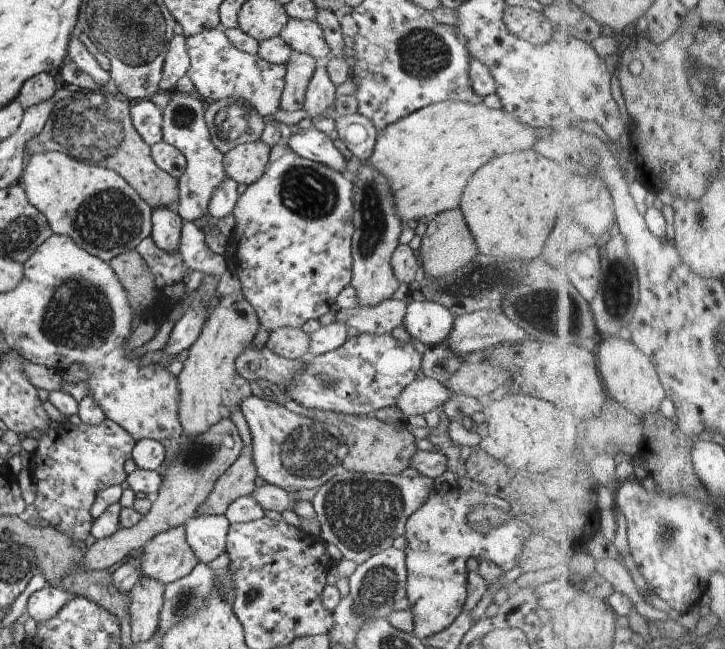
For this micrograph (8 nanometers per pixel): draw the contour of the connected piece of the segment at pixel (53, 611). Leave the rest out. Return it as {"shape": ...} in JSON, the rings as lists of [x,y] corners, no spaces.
{"shape":[[[46,584],[41,590],[30,596],[26,616],[30,616],[37,624],[44,622],[44,620],[56,616],[60,612],[60,608],[74,597],[75,595],[70,590]]]}

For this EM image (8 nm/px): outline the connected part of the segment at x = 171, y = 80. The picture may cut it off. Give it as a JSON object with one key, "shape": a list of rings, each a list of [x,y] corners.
{"shape":[[[174,35],[169,42],[169,52],[163,64],[159,90],[165,92],[176,88],[178,80],[187,74],[190,68],[190,56],[183,35]]]}

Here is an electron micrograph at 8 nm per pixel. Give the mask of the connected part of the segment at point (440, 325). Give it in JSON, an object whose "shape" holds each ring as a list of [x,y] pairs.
{"shape":[[[413,301],[407,305],[403,324],[408,334],[427,347],[440,345],[452,332],[450,310],[434,301]]]}

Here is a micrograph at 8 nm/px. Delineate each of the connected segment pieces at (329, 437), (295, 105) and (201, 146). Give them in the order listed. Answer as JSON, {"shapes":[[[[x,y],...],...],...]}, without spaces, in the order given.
{"shapes":[[[[248,396],[239,409],[246,418],[252,434],[253,462],[257,475],[267,485],[286,491],[317,489],[343,472],[343,459],[347,446],[340,430],[332,424],[324,424],[309,416],[290,412],[286,406]]],[[[291,50],[288,63],[284,65],[287,72],[280,102],[280,108],[284,112],[302,109],[310,78],[319,63],[318,60],[308,54]]],[[[177,92],[170,96],[170,102],[161,112],[163,115],[163,142],[174,146],[187,161],[184,173],[178,179],[178,204],[175,206],[177,214],[186,222],[197,222],[209,213],[208,206],[214,190],[228,178],[224,170],[224,154],[212,143],[210,132],[206,127],[205,110],[207,103],[202,98],[193,98],[193,94]]]]}

